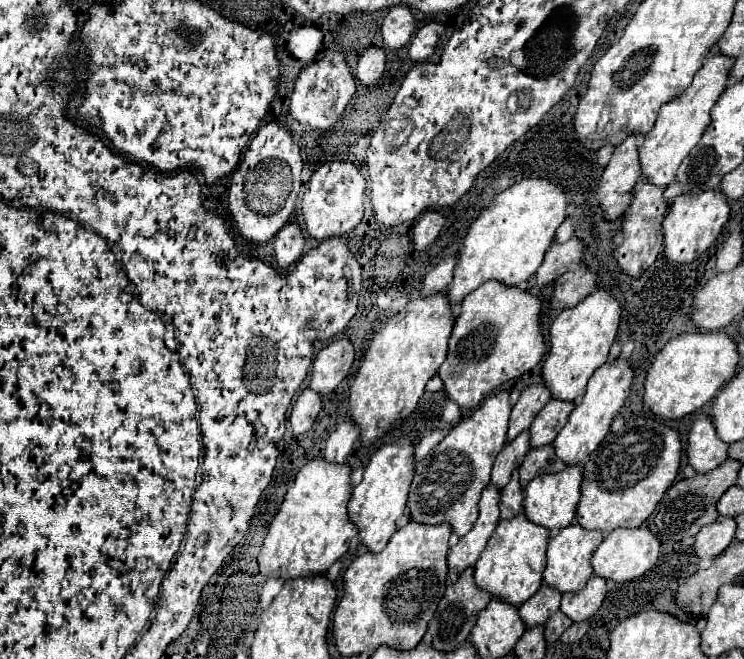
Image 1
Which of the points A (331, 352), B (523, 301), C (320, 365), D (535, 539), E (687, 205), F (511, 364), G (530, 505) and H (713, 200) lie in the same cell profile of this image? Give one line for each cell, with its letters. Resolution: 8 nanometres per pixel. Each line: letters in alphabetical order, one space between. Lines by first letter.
A C
B F
D
E H
G

